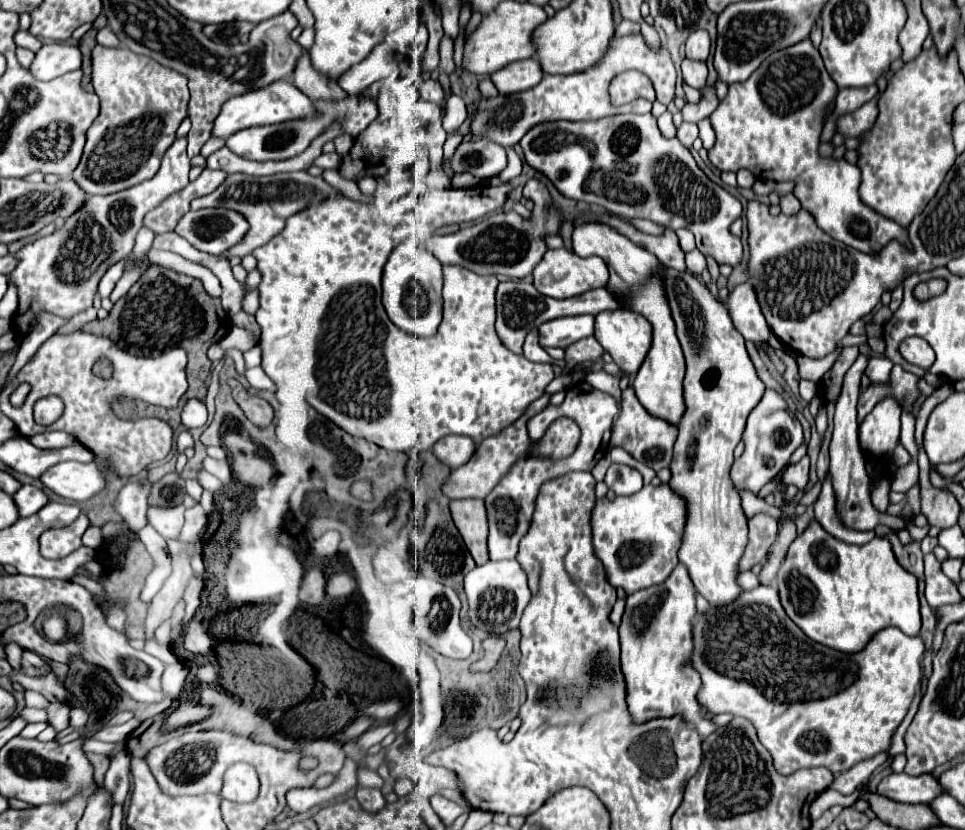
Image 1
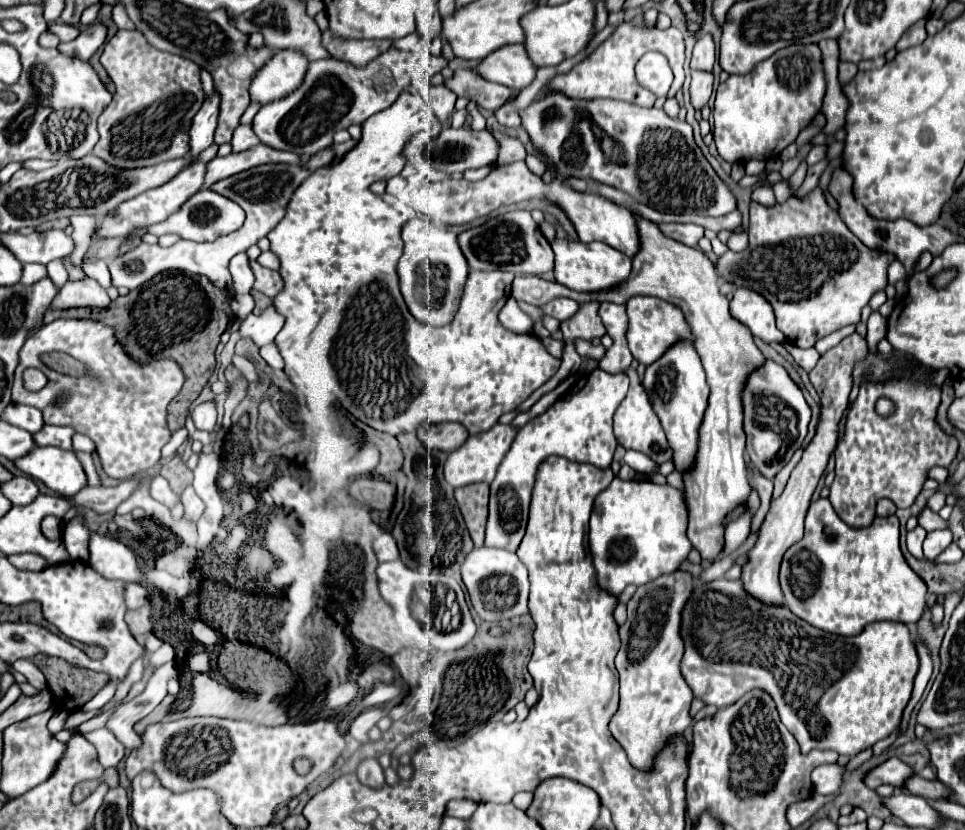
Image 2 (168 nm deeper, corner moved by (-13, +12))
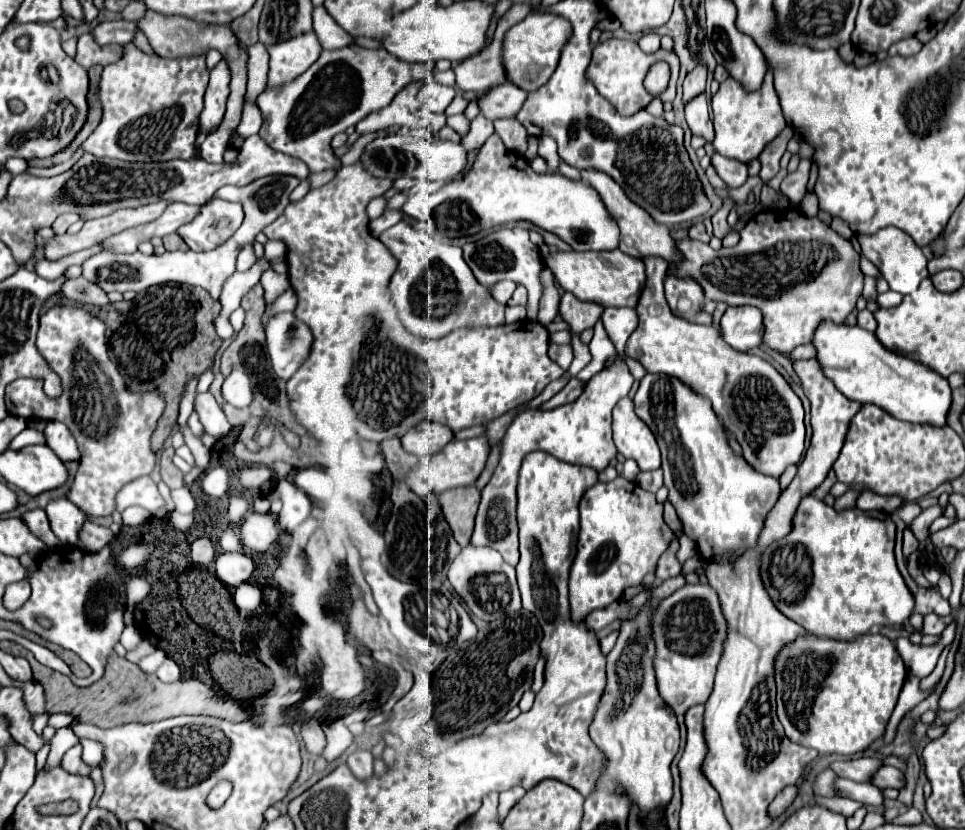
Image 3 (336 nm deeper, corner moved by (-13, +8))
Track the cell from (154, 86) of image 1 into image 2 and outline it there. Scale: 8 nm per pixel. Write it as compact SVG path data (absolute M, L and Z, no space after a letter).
M118 30L104 46L100 62L106 68L112 82L116 84L116 92L110 106L98 118L100 140L92 150L94 156L102 158L106 164L116 166L120 170L154 166L166 160L184 158L188 154L188 130L190 130L192 118L204 102L200 68L188 58L180 58L180 56L156 50L146 42L144 34L140 34L138 30Z

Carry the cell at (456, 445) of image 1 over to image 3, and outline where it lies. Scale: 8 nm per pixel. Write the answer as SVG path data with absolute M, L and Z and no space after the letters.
M424 420L412 430L408 430L408 434L400 438L400 442L404 450L408 450L414 456L430 456L440 452L440 448L444 448L452 438L454 434L452 430L448 430L448 426Z

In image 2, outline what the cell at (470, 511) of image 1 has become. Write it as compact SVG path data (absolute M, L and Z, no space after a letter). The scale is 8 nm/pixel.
M470 484L456 488L456 502L462 510L462 516L466 520L468 532L476 546L484 546L484 534L486 534L486 522L488 522L488 496L490 486L488 484Z

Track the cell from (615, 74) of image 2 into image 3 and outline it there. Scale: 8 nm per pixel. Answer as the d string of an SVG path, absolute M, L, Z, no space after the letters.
M612 38L612 40L606 40L594 48L594 56L592 56L592 62L588 66L588 78L592 80L596 90L622 116L630 116L630 114L646 108L652 100L652 94L648 94L648 90L644 88L644 76L648 74L648 68L656 60L664 60L670 64L670 82L668 82L668 88L662 92L659 98L663 103L672 102L676 97L676 80L678 80L678 70L680 70L680 62L678 62L678 56L674 54L674 50L672 52L658 50L656 54L646 54L640 50L640 46L636 42Z

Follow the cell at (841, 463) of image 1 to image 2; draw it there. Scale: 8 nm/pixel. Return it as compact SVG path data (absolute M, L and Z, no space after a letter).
M924 508L924 510L918 514L918 524L920 524L924 530L928 530L928 532L948 526L946 520L942 520L936 512L932 512L932 510L928 510L928 508Z

